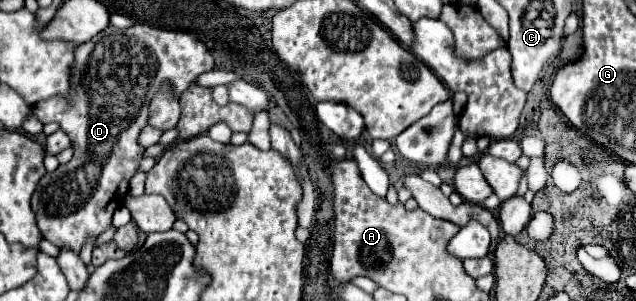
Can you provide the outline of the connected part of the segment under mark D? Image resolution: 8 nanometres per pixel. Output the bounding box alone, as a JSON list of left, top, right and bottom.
[32,23,214,255]

